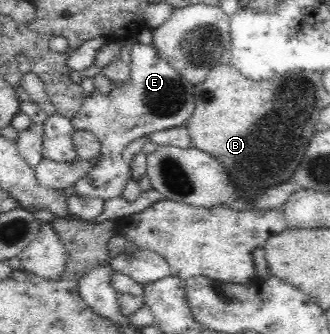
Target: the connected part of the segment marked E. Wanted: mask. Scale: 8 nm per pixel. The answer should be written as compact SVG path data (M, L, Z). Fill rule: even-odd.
M135 38L130 47L130 59L130 81L124 86L112 87L108 94L96 91L88 95L80 111L70 119L75 130L90 131L100 142L96 163L73 185L80 197L104 201L120 197L131 177L129 166L120 157L124 148L138 137L170 127L185 126L195 110L195 86L181 77L165 58L158 56L154 46L142 44Z

